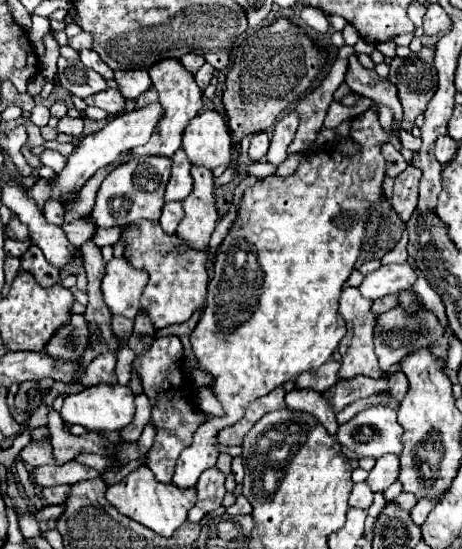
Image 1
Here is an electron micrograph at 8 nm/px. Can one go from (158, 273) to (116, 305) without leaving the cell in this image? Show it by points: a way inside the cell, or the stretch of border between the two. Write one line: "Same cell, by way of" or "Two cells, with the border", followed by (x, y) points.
Two cells, with the border (124, 257), (129, 264), (133, 265), (133, 268), (144, 270), (148, 274), (149, 281), (141, 298), (143, 310)

